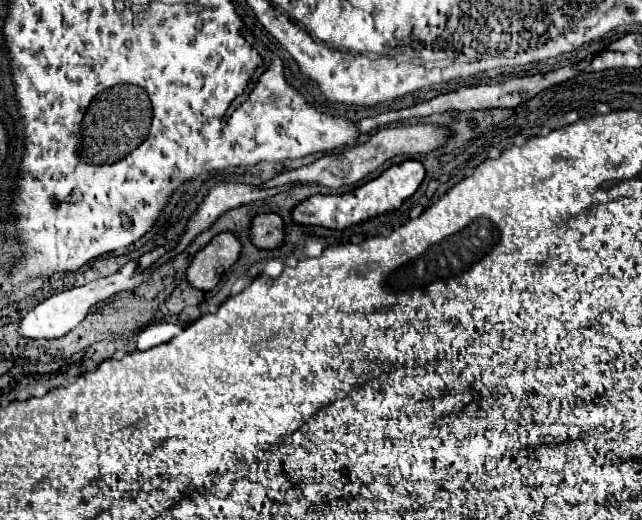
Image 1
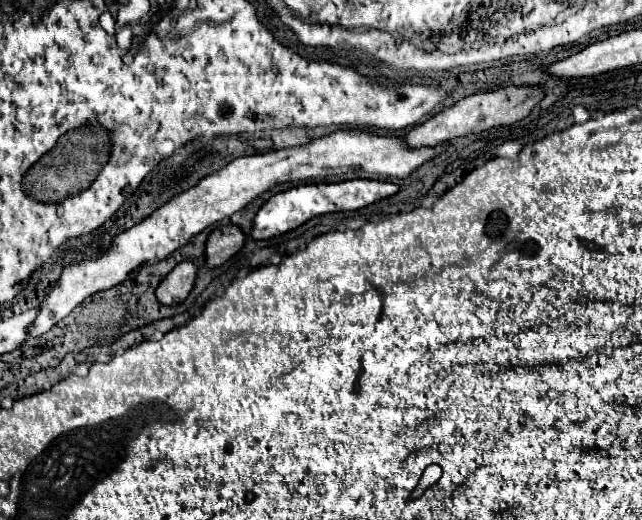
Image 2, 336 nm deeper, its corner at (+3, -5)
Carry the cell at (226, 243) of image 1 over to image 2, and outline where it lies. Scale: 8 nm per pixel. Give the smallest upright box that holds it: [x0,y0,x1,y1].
[155,261,195,305]

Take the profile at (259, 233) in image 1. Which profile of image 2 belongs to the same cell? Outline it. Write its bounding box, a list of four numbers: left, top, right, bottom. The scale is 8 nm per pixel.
[205,225,245,267]

